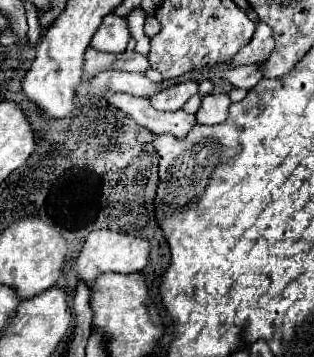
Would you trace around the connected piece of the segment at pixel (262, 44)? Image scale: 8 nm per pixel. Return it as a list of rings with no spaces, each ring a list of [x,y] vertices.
[[[253,20],[253,22],[257,24],[257,30],[255,30],[251,42],[245,44],[245,48],[239,54],[235,54],[235,60],[231,60],[231,64],[227,64],[227,70],[243,66],[243,64],[261,64],[271,54],[271,48],[275,46],[275,42],[273,42],[269,26],[259,20]]]

